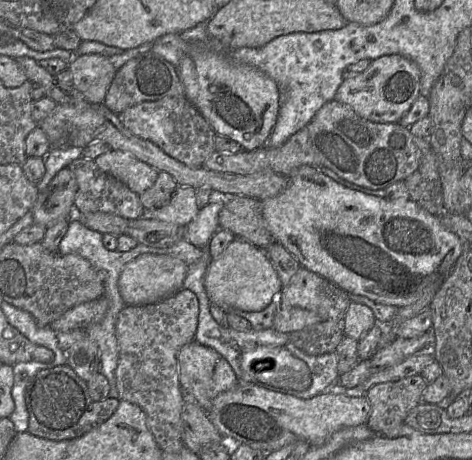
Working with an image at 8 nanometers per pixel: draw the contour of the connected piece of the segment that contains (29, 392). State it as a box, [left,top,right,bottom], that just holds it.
[25,364,120,441]

